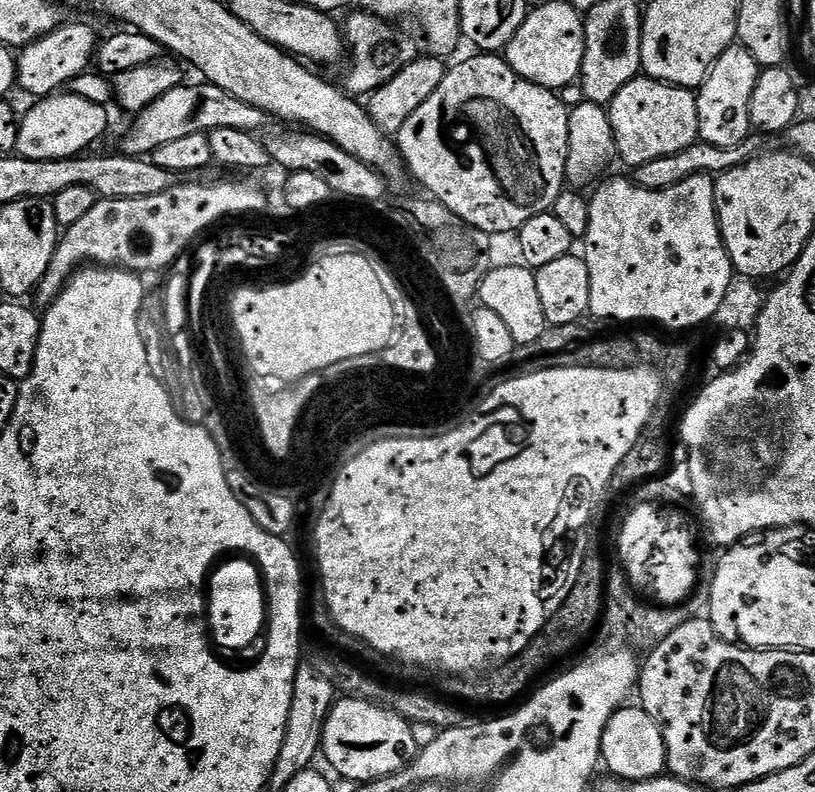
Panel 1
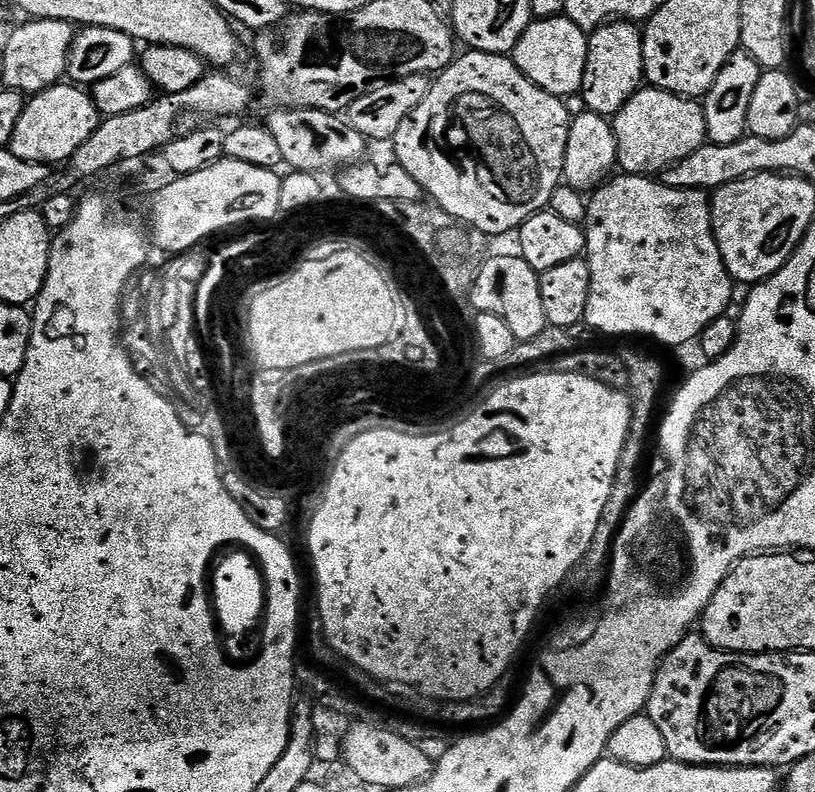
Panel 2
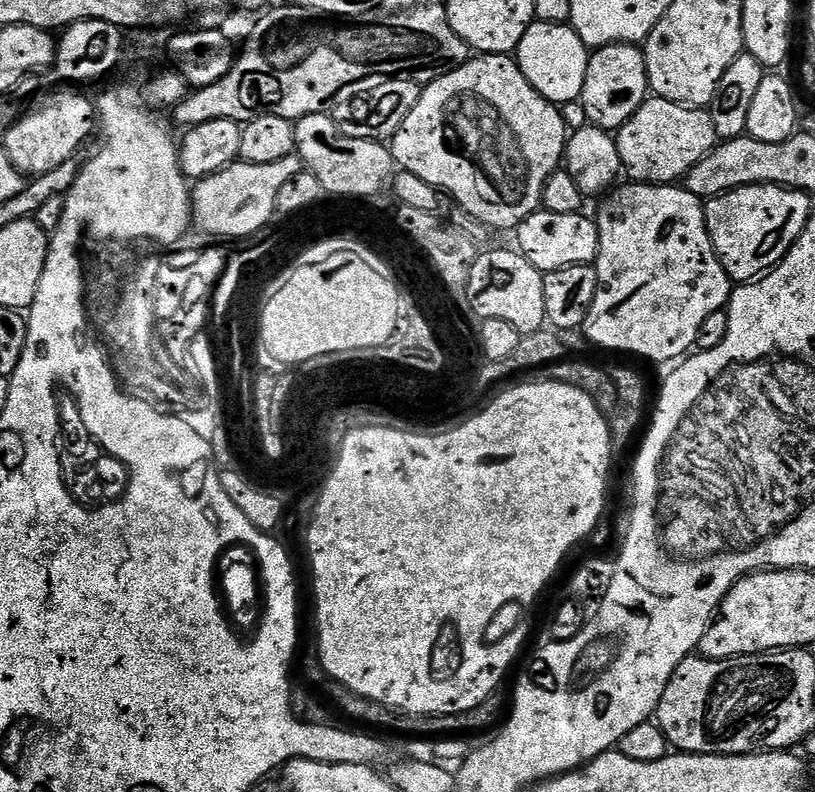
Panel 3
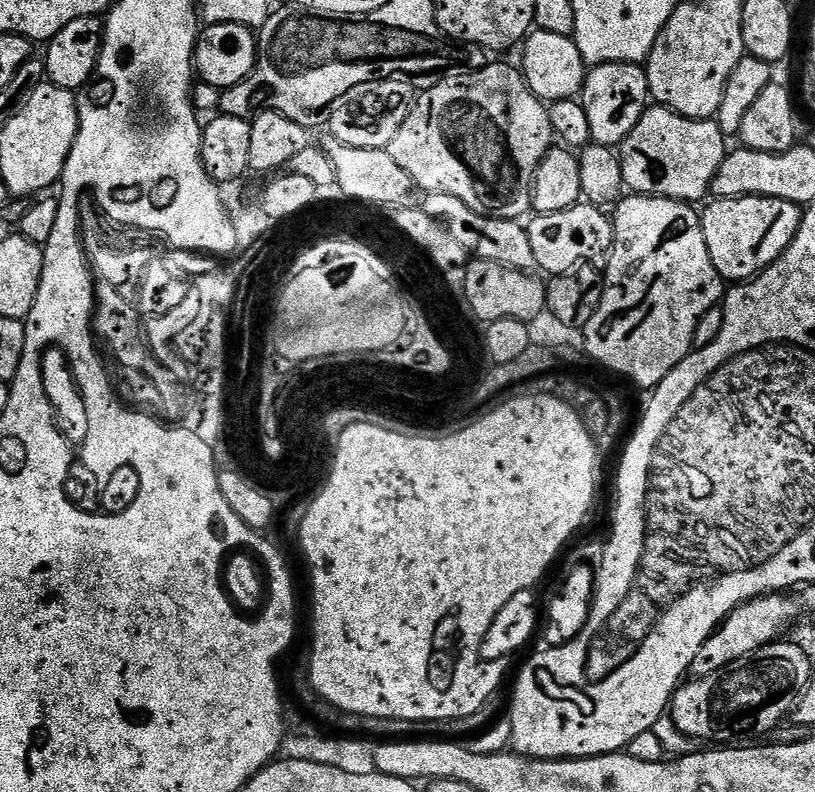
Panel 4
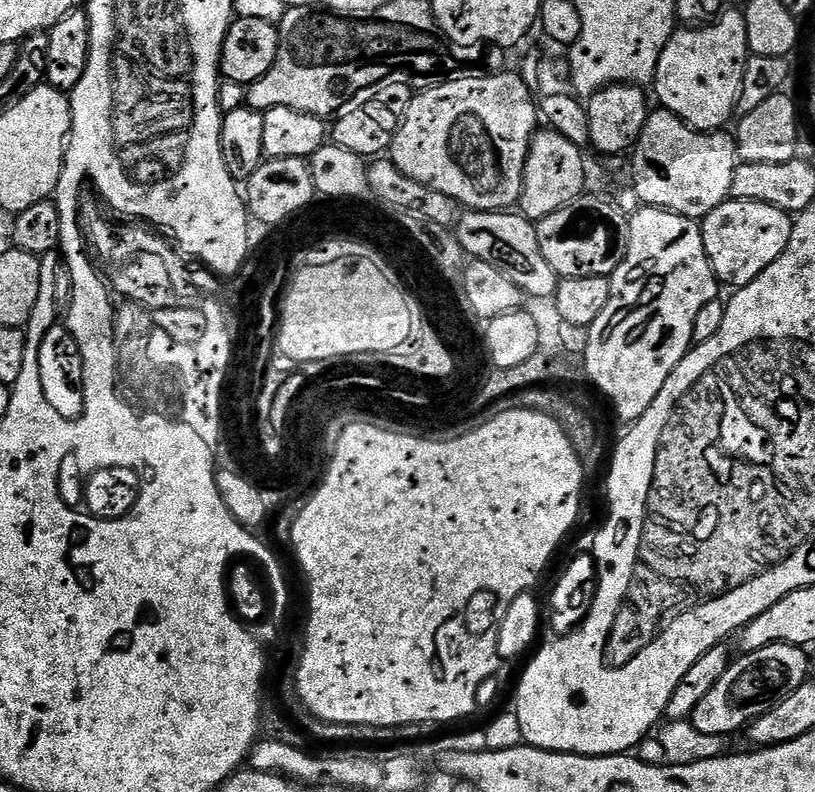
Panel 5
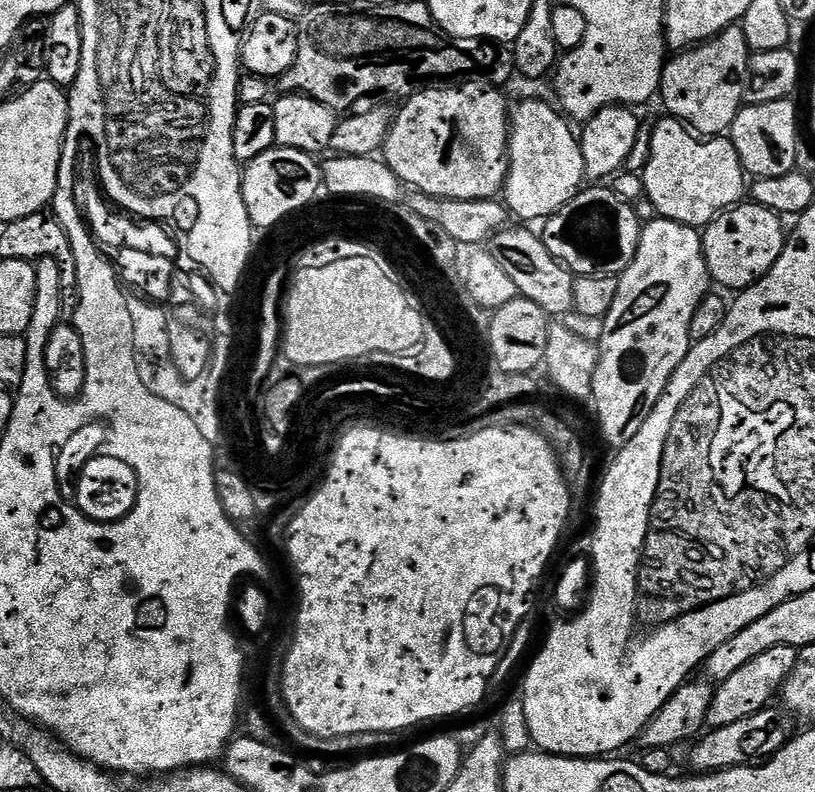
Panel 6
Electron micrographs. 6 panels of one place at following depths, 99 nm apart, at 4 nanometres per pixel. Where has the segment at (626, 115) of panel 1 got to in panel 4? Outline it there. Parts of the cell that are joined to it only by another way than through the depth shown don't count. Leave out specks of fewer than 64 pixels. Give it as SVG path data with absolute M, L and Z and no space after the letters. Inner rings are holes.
M649 106L618 148L625 189L642 196L697 202L711 193L712 179L726 155L724 143L724 131L715 119L691 120L669 108Z

